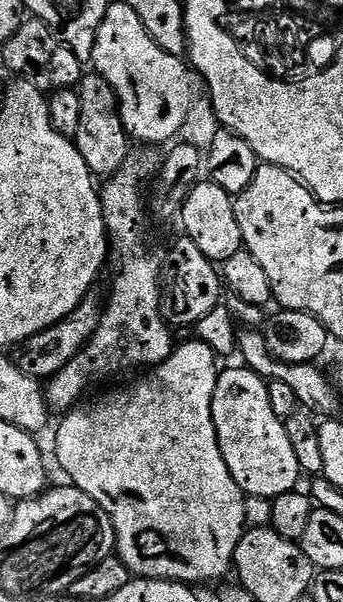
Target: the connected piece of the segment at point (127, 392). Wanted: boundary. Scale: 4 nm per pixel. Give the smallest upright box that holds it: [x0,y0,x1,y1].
[54,337,248,585]

